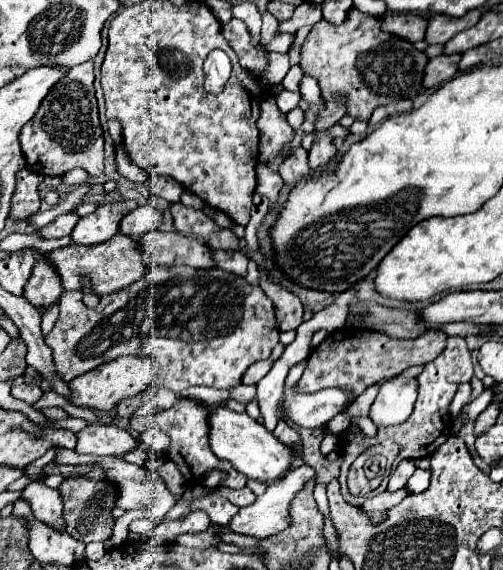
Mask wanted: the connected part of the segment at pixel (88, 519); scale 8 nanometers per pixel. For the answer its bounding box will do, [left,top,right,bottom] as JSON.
[60,476,118,544]

